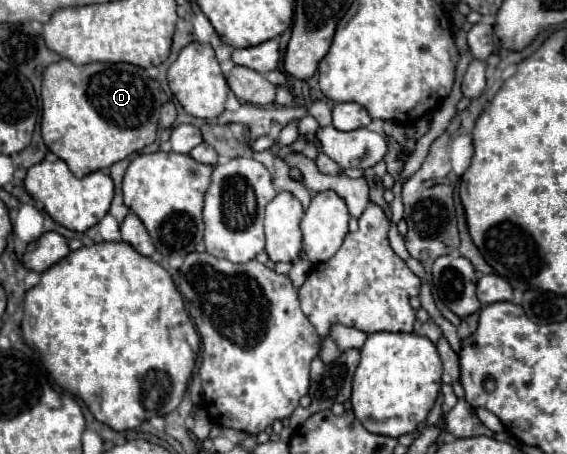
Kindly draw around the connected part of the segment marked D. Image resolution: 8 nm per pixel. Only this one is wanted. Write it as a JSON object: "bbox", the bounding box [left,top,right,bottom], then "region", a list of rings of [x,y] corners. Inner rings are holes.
{"bbox":[40,60,160,178],"region":[[[60,60],[56,64],[50,64],[44,72],[44,78],[42,78],[42,122],[40,122],[42,138],[44,138],[44,144],[48,146],[48,150],[52,154],[56,154],[60,160],[64,160],[68,164],[68,168],[72,170],[72,174],[78,176],[78,178],[82,178],[90,172],[108,168],[108,166],[128,158],[130,154],[142,150],[144,146],[152,144],[156,140],[158,118],[160,118],[160,90],[156,86],[156,82],[146,74],[144,68],[138,68],[138,66],[132,66],[132,64],[84,64],[84,66],[76,66],[70,60]]]}

